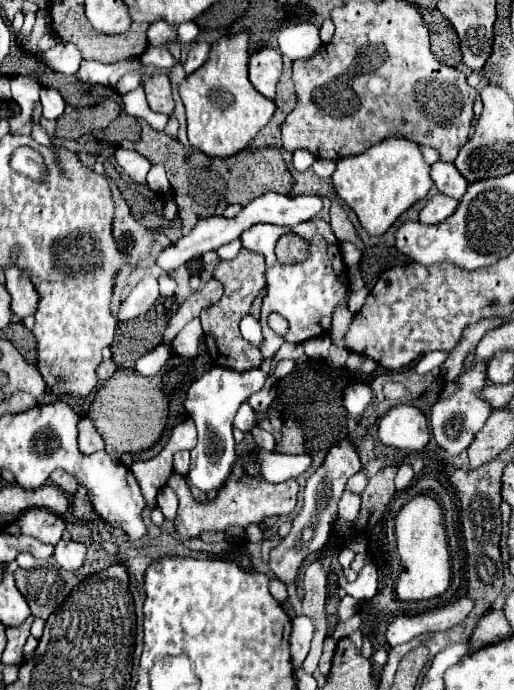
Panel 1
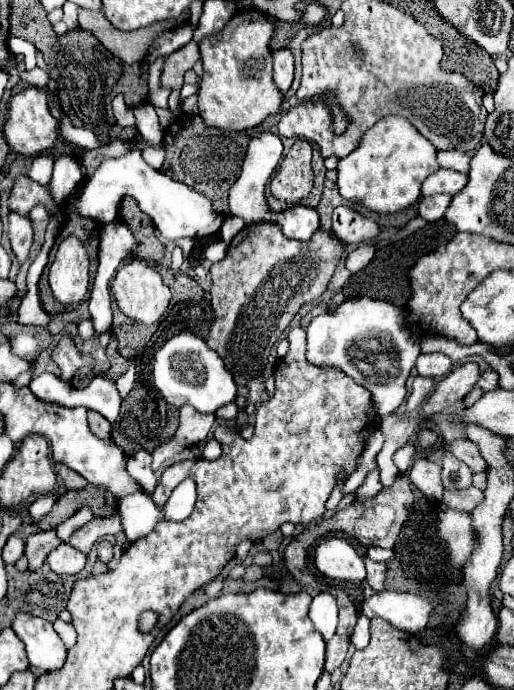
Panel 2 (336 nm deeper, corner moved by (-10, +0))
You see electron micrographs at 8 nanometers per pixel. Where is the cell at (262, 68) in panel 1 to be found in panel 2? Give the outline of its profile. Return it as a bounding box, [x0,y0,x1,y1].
[273,49,293,93]

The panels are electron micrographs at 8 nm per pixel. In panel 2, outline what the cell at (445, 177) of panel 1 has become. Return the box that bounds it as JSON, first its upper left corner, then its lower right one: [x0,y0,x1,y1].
[421,169,467,195]

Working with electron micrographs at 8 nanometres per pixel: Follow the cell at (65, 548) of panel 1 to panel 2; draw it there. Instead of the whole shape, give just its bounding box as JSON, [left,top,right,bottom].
[47,543,87,575]

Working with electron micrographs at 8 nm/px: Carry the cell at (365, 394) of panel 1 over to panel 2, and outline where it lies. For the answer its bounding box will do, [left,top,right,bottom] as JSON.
[307,297,419,419]

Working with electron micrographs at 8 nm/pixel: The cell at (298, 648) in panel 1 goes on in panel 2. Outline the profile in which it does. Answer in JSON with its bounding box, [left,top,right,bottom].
[309,593,337,641]

